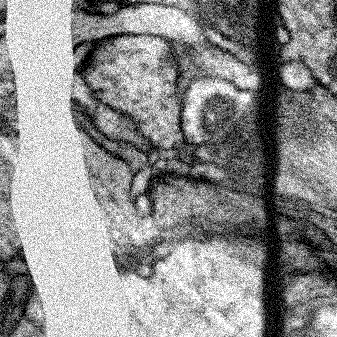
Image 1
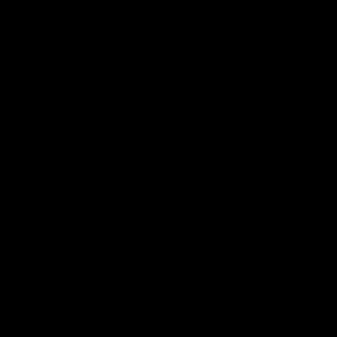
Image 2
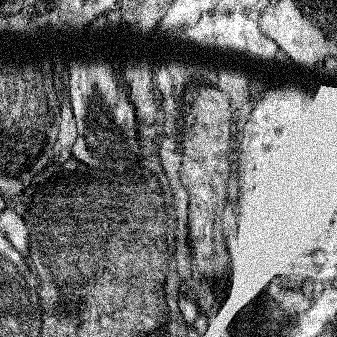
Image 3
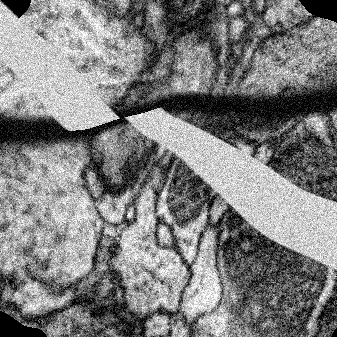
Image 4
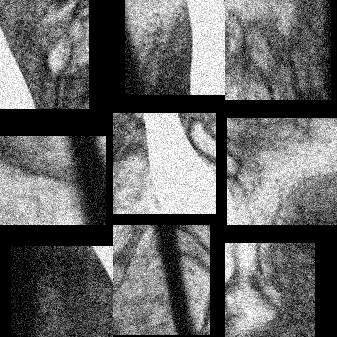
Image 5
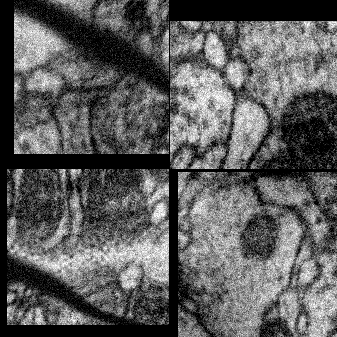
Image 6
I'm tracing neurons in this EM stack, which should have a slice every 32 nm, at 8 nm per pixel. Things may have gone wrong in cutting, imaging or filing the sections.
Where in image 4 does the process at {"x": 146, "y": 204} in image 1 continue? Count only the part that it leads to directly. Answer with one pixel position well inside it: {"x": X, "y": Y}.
{"x": 96, "y": 185}

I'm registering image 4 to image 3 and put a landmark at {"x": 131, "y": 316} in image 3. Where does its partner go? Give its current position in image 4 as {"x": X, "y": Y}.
{"x": 291, "y": 49}

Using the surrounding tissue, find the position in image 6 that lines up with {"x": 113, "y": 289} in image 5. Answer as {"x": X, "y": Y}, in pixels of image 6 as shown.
{"x": 182, "y": 247}

